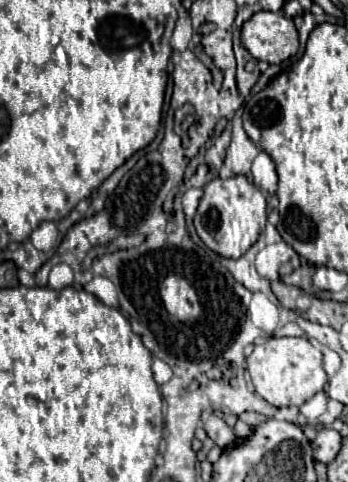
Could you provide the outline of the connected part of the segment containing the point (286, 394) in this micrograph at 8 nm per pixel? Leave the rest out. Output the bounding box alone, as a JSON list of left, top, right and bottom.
[246,336,326,408]

